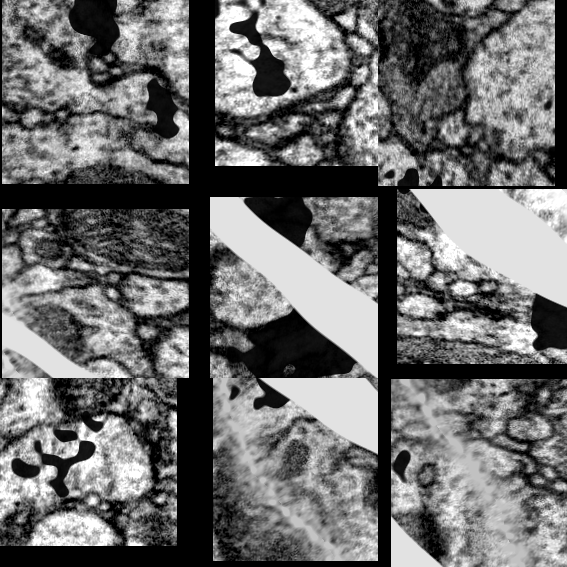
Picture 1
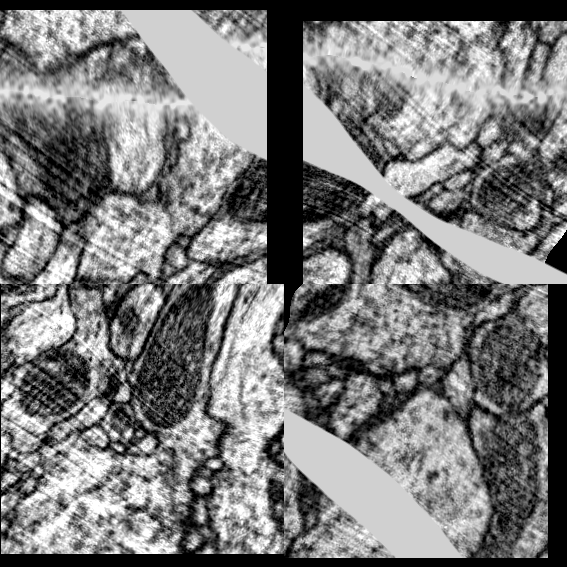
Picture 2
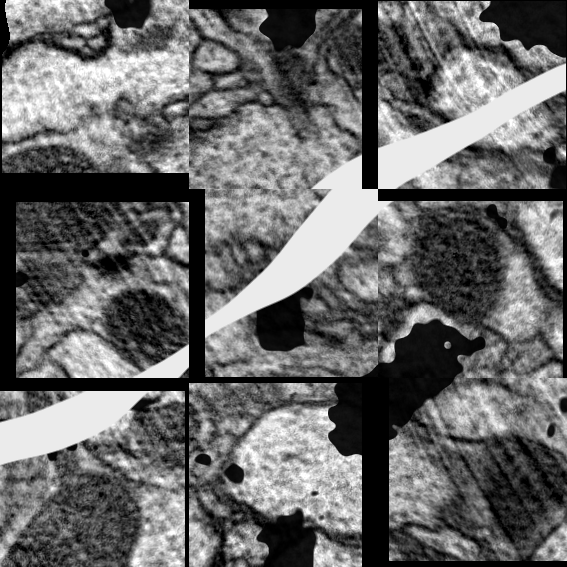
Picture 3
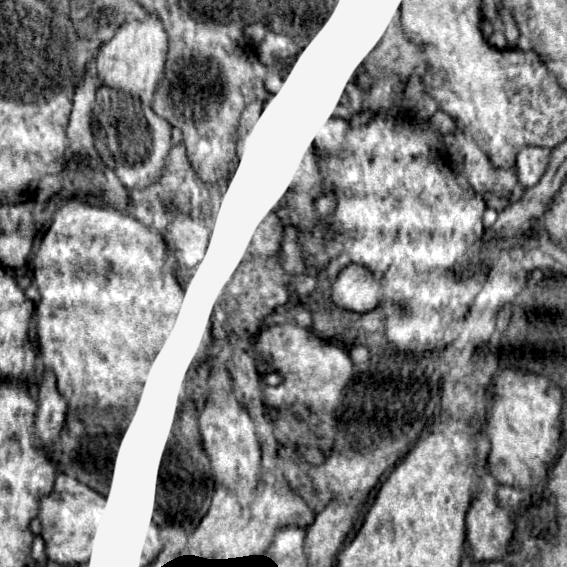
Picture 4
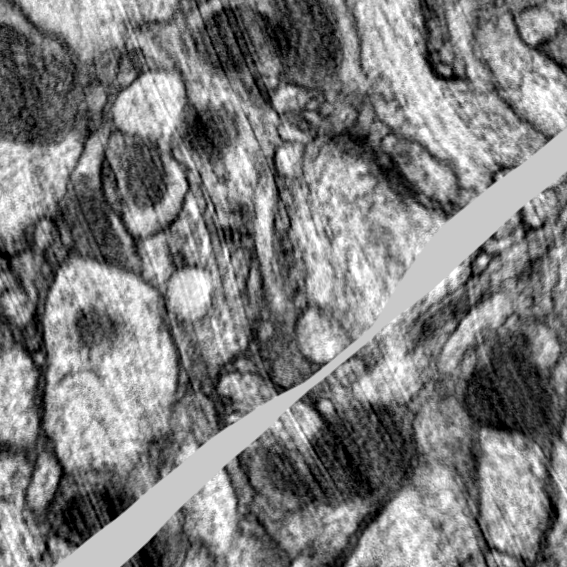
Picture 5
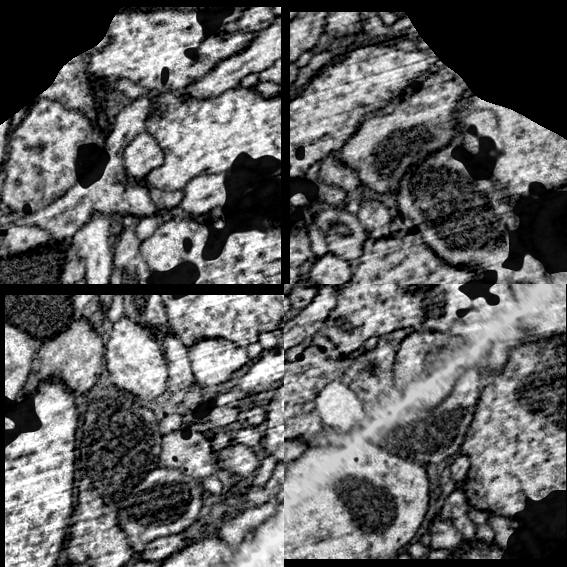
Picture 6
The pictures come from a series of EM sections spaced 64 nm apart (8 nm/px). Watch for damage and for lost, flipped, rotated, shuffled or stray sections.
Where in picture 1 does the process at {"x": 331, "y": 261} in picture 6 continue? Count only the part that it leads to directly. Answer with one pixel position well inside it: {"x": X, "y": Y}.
{"x": 10, "y": 263}

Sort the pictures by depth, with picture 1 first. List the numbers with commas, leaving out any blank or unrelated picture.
1, 2, 3, 4, 5, 6

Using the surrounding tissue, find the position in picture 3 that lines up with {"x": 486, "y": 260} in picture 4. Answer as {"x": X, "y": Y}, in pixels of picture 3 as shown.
{"x": 306, "y": 106}

